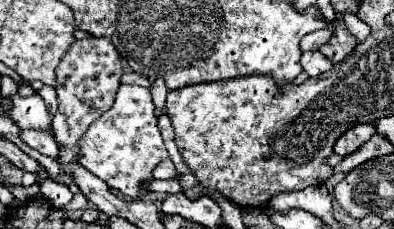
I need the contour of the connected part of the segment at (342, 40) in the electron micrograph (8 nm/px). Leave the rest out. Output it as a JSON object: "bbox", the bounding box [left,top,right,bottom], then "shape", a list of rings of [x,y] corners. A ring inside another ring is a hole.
{"bbox":[320,20,358,62],"shape":[[[336,20],[334,22],[334,38],[330,42],[326,42],[324,46],[320,46],[320,52],[326,58],[330,58],[332,62],[338,62],[338,60],[344,60],[356,48],[356,44],[358,44],[358,40],[350,32],[346,32],[344,22]]]}

